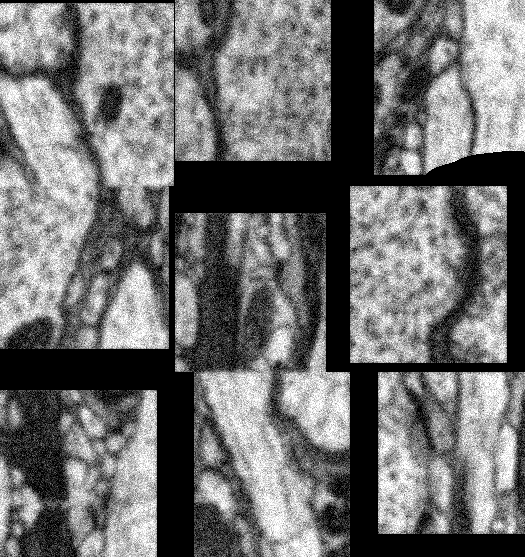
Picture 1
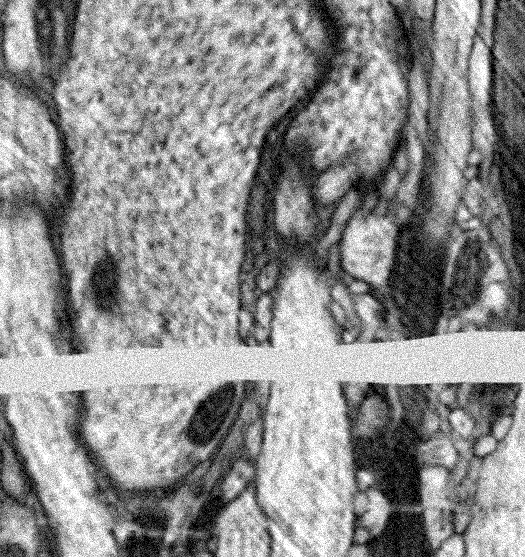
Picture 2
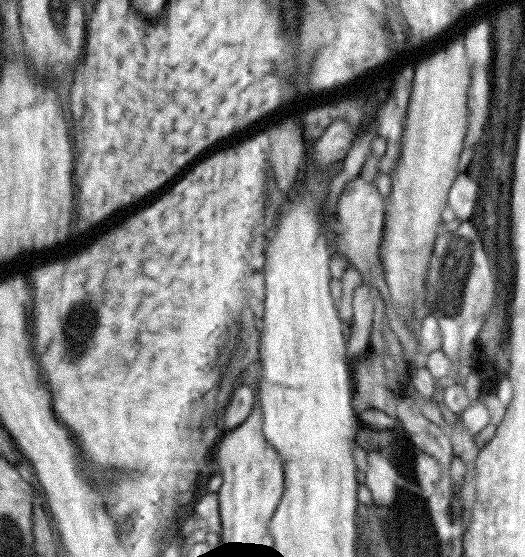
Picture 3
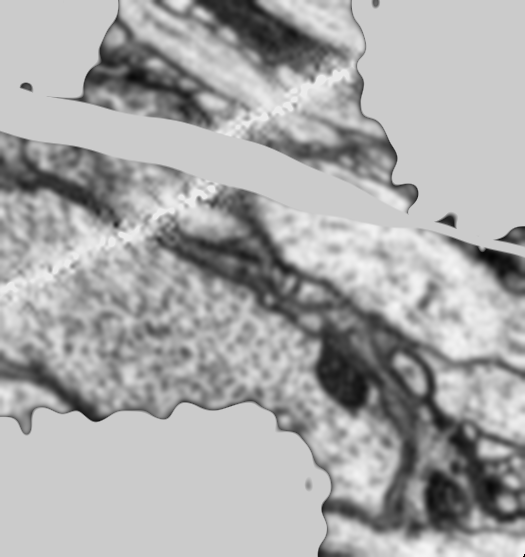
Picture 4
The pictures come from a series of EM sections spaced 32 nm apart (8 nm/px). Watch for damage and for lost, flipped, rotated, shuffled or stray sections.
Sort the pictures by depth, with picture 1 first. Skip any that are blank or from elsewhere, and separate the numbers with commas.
1, 2, 3, 4

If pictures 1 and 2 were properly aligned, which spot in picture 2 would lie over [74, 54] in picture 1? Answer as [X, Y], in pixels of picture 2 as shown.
[70, 204]

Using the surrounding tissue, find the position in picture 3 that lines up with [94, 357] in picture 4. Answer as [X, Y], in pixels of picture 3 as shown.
[117, 182]

